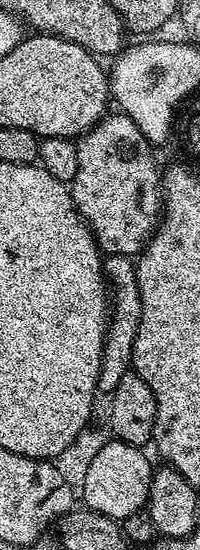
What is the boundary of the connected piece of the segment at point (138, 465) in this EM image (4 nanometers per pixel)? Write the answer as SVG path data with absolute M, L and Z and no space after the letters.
M115 438L109 441L93 454L84 472L84 500L91 511L122 522L147 505L154 464L148 461L144 448L135 448Z

